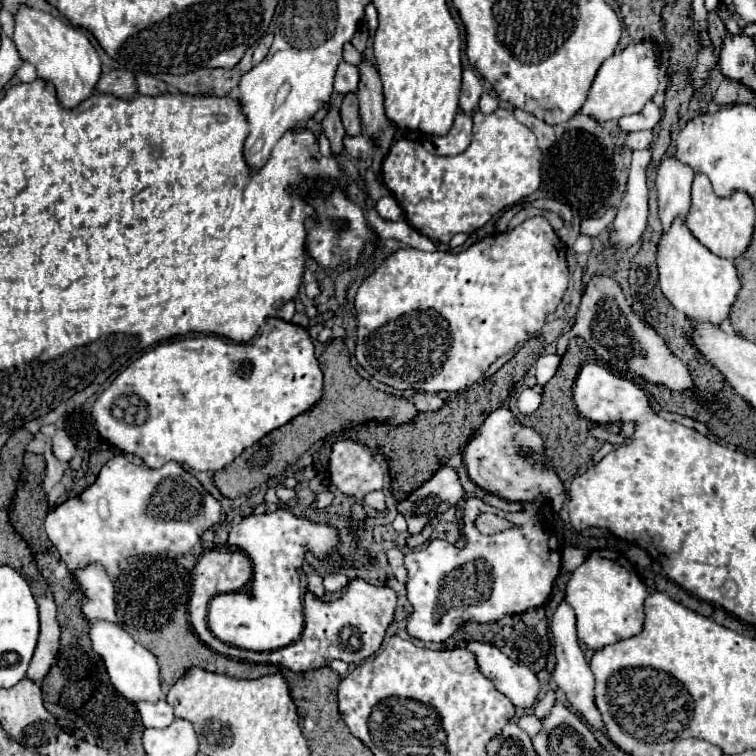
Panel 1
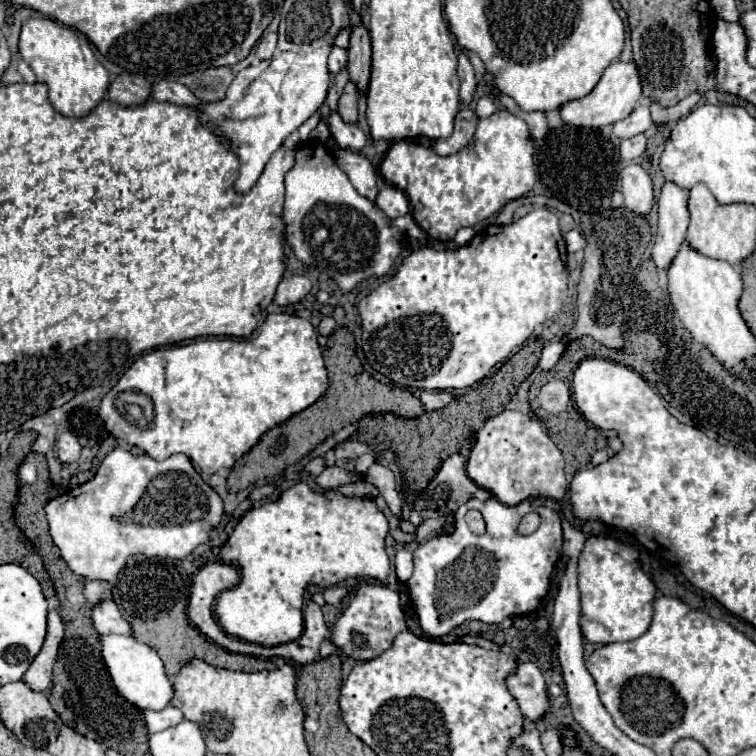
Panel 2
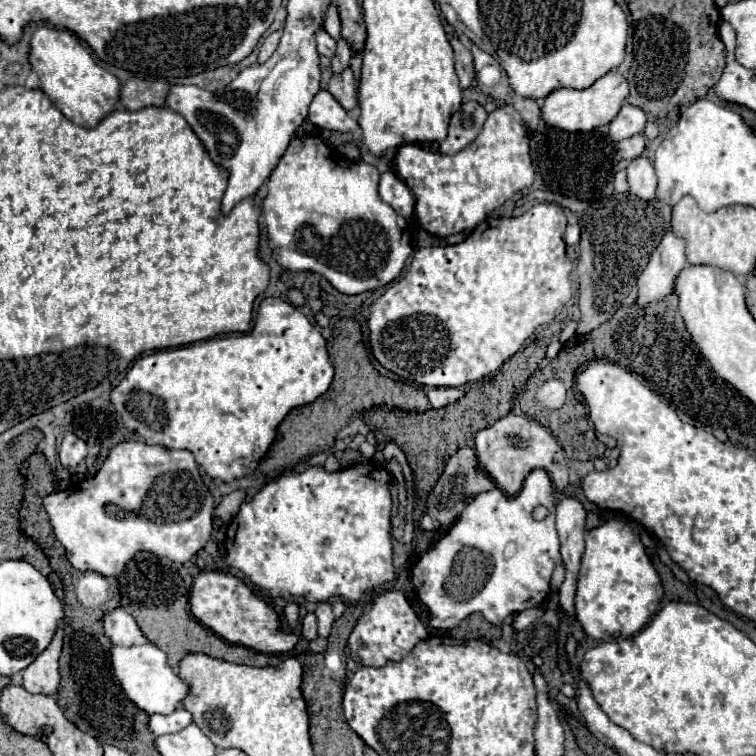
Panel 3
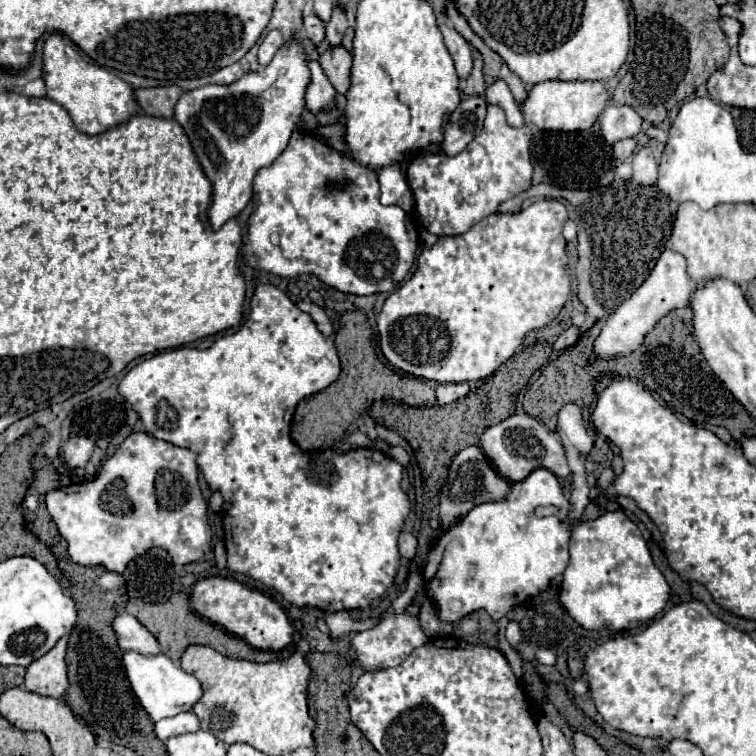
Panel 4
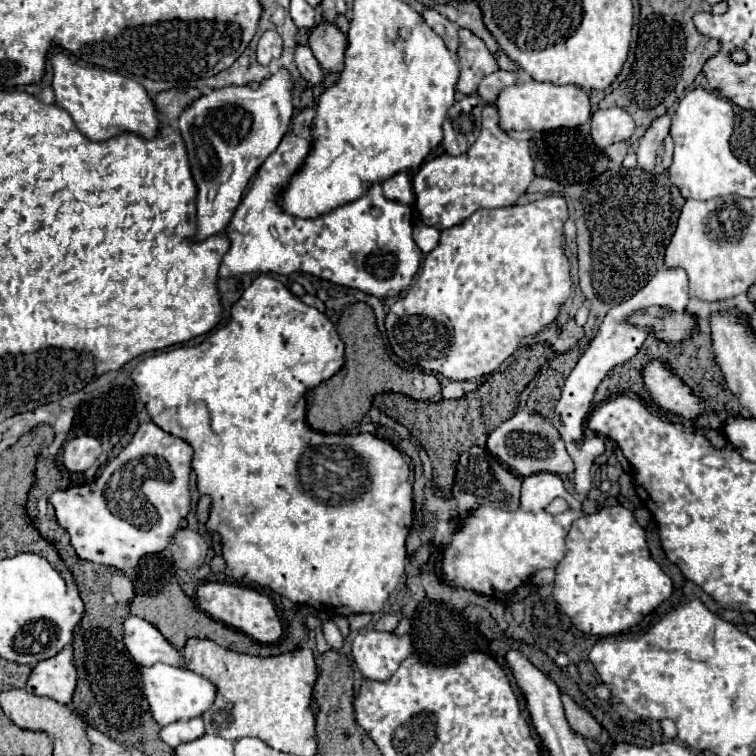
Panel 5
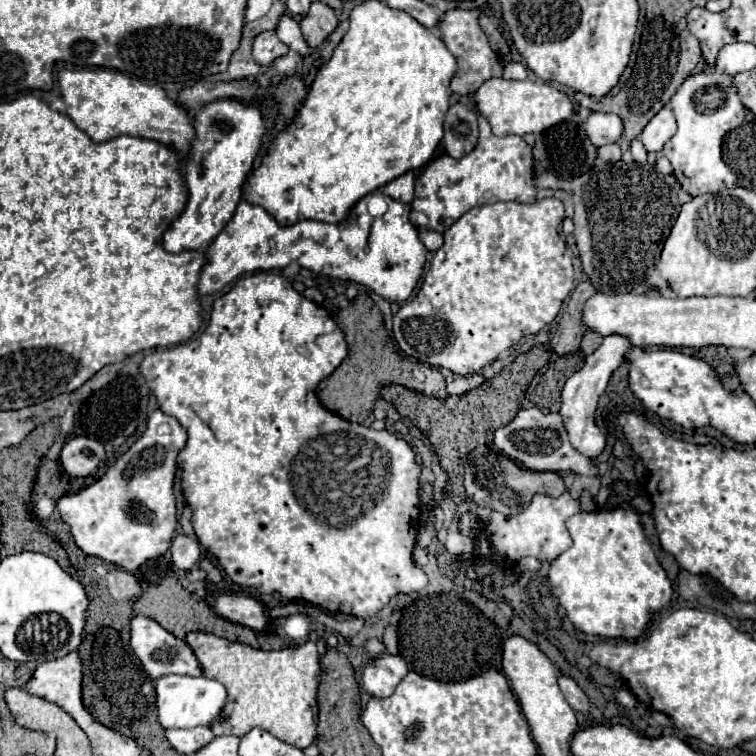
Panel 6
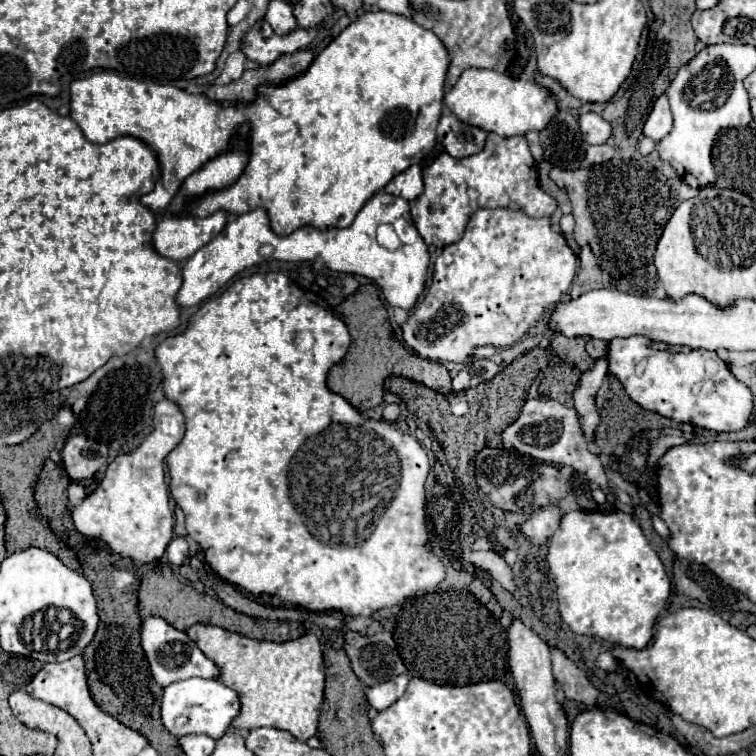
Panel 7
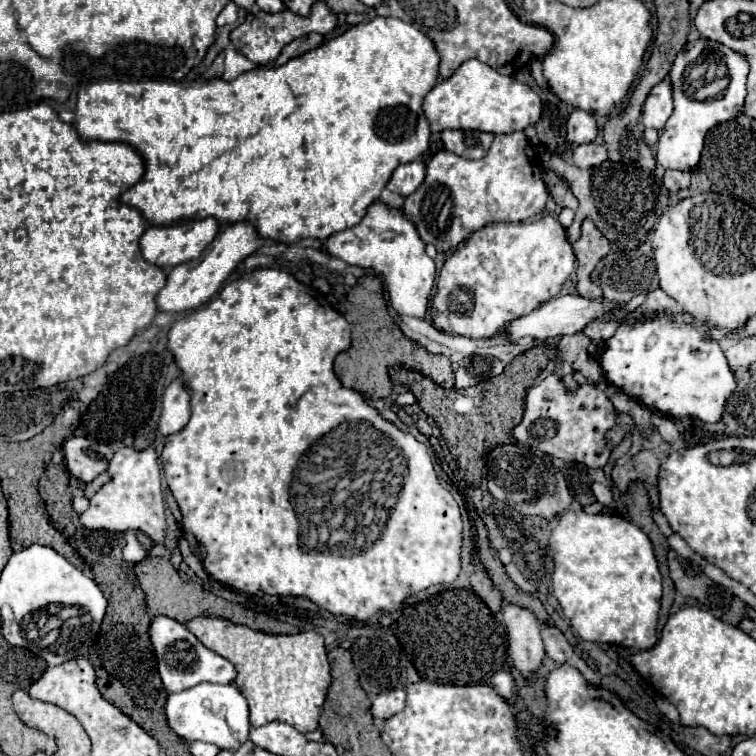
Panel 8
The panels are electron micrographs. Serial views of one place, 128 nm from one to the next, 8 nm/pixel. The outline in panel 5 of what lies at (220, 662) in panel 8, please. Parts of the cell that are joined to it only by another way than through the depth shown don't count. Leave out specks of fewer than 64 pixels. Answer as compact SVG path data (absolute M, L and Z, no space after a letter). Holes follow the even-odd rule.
M128 616L124 620L124 644L134 662L142 666L152 666L156 662L180 666L180 652L144 618Z

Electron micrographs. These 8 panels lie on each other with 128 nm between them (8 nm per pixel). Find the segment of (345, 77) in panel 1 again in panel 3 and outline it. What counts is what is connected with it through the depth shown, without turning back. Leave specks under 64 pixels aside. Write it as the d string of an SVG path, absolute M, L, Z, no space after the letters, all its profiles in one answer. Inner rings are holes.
M318 30L316 32L316 44L318 44L318 52L326 58L334 58L336 54L336 40L332 40L326 30Z

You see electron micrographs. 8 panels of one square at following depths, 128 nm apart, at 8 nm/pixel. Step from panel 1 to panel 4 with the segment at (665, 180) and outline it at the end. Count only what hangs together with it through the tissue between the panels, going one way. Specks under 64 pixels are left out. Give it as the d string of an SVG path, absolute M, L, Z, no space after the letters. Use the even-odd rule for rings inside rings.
M666 248L660 254L660 258L658 258L656 266L652 268L650 276L636 288L636 292L622 306L618 306L618 310L614 314L608 316L600 336L594 342L594 356L596 358L612 358L612 356L636 350L640 346L640 342L644 340L644 336L652 330L652 326L662 316L666 316L674 308L682 308L690 302L694 286L696 284L690 282L688 274L686 274L684 256Z

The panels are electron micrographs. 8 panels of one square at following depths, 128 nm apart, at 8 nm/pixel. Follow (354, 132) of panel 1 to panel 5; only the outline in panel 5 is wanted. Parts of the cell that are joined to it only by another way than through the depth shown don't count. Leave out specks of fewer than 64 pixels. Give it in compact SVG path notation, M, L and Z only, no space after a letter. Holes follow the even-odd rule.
M320 24L308 36L308 46L316 60L326 72L336 72L344 68L344 50L348 48L346 36L334 24Z

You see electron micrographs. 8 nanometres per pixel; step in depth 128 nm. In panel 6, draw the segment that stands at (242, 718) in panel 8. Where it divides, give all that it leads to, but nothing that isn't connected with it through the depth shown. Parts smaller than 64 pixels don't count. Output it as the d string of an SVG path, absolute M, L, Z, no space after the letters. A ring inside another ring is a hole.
M168 674L156 680L156 708L158 722L164 728L194 728L194 726L210 726L210 722L218 716L226 700L226 688L218 680L210 680L204 676L188 678L178 674Z

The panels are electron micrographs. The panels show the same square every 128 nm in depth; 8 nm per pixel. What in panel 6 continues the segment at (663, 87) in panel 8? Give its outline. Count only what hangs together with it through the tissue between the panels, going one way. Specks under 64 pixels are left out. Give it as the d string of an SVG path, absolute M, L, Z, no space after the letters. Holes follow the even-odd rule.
M664 106L642 130L642 134L638 136L640 142L644 144L644 148L648 152L660 152L664 148L664 144L670 140L670 136L674 136L676 132L676 120L674 114L668 106Z

